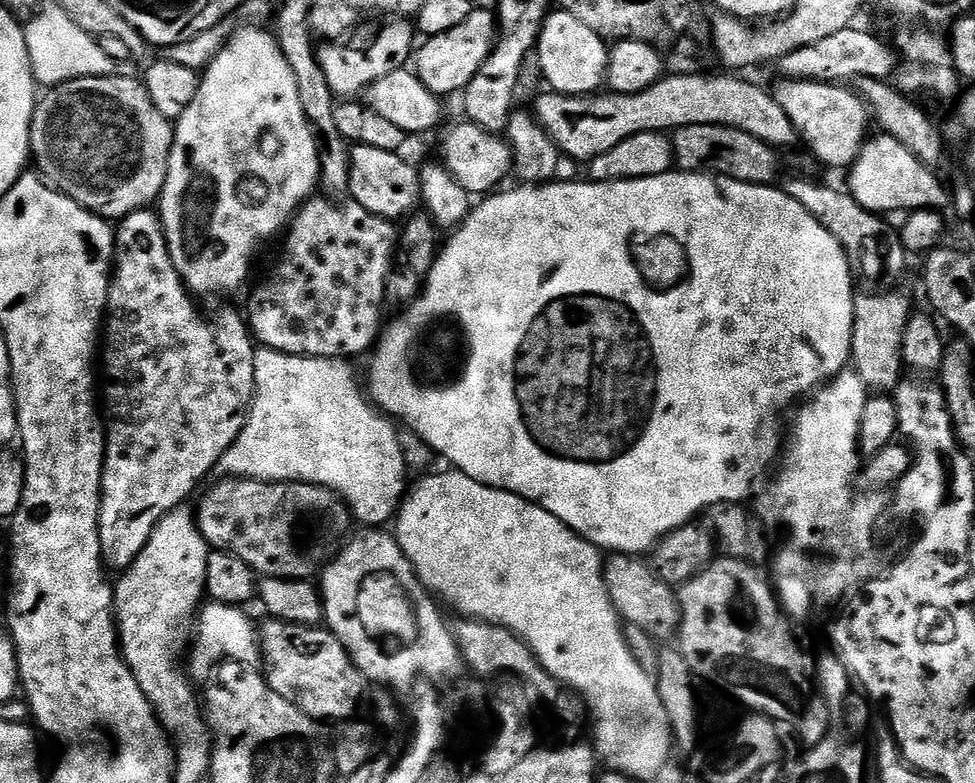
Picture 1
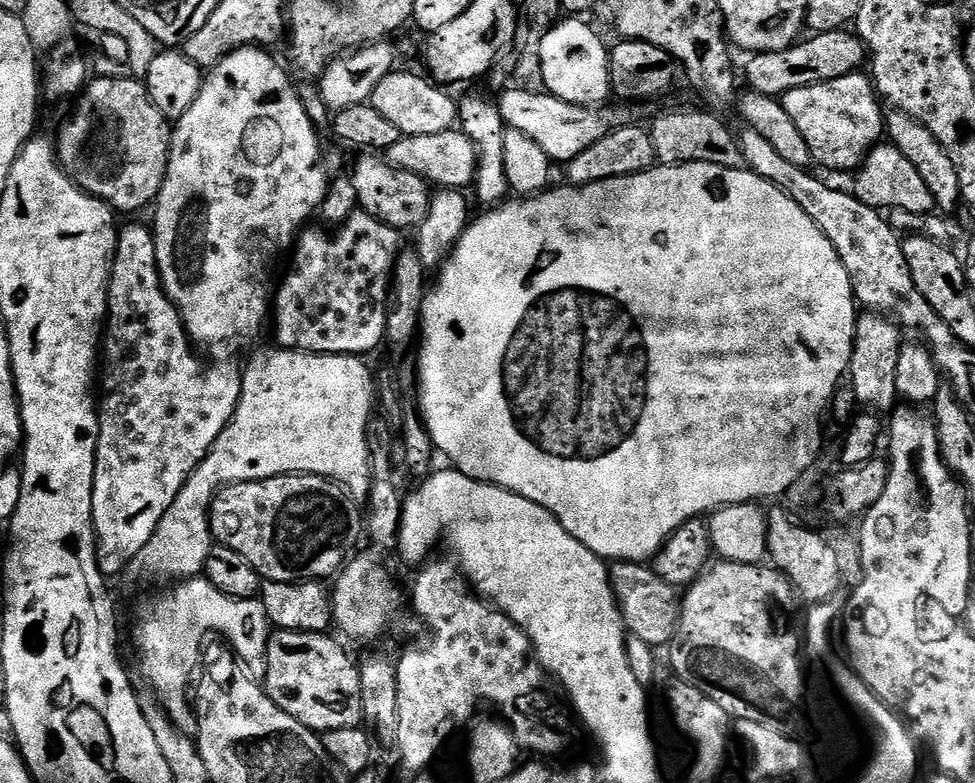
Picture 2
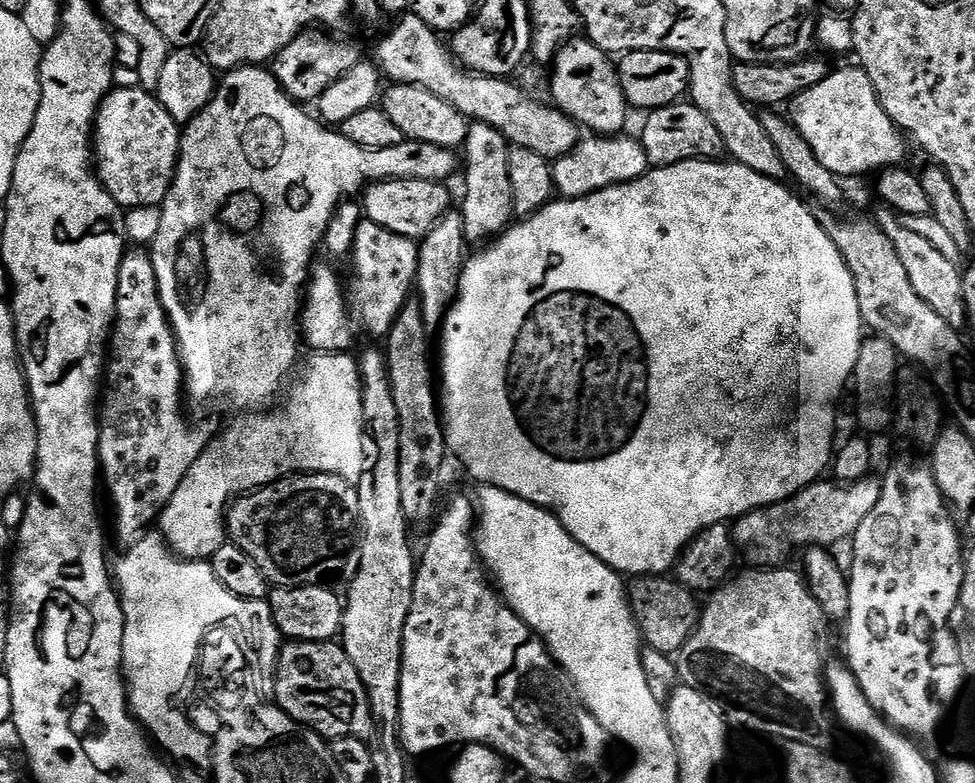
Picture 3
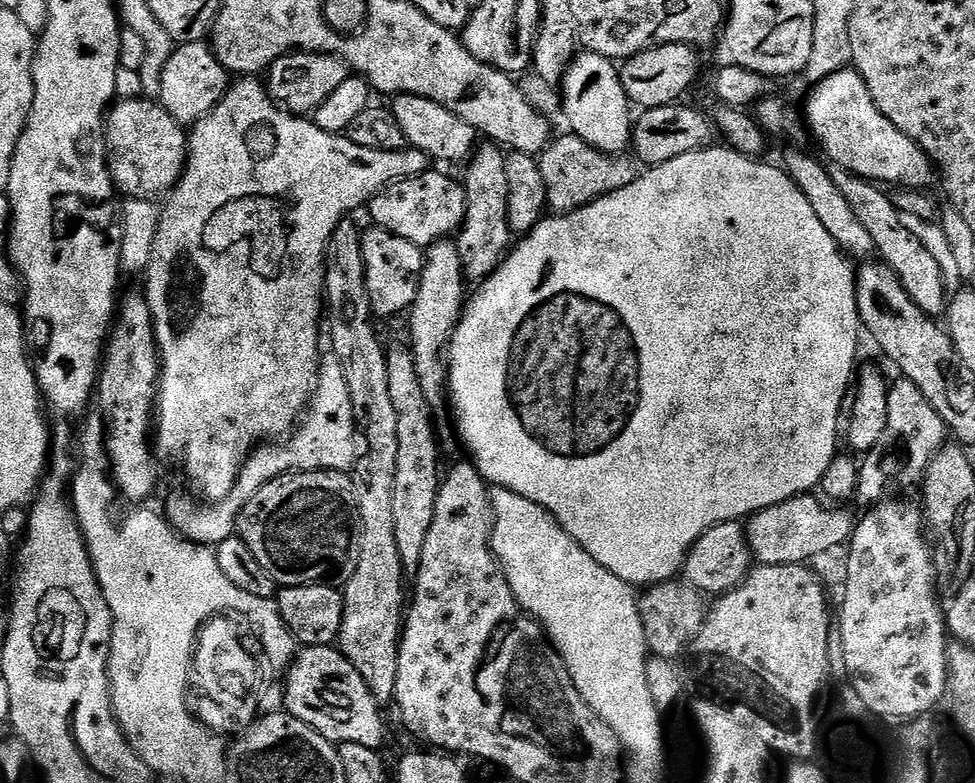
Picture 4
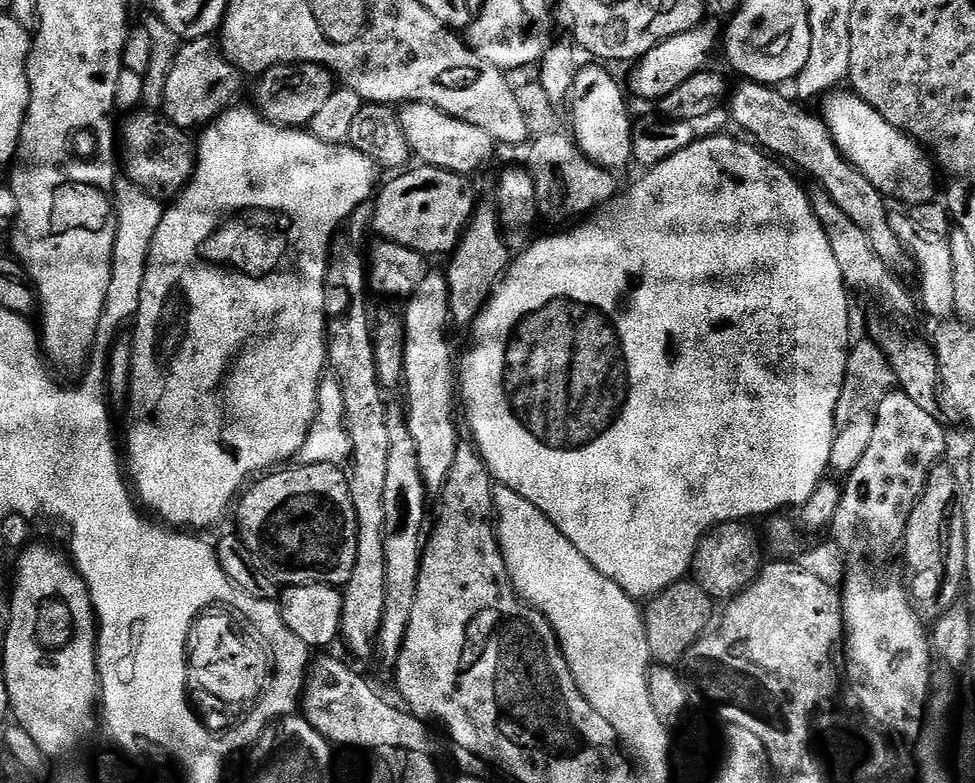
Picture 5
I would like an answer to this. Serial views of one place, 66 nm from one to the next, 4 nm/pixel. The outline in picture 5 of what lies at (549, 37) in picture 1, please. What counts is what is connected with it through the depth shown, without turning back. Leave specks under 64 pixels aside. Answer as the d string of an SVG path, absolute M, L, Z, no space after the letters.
M592 62L589 68L581 67L574 78L570 109L572 108L571 135L576 144L584 151L586 158L609 172L619 173L619 168L633 163L632 125L634 116L628 113L628 104L624 101L625 89L607 72L607 67Z

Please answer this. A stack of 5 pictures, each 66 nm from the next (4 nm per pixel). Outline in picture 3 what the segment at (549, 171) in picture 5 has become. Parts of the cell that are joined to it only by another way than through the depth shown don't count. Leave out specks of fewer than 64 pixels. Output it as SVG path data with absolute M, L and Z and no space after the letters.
M617 134L581 139L572 151L567 152L565 156L559 156L552 164L552 182L555 191L563 199L573 200L589 196L591 192L597 192L615 184L637 180L639 176L643 176L650 168L646 150L635 135L628 135Z

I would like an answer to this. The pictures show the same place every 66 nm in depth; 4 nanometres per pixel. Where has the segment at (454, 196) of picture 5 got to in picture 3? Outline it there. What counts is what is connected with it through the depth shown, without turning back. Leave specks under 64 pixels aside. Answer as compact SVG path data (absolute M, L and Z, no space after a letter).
M378 180L362 193L364 215L394 234L419 241L450 211L452 196L438 180Z

